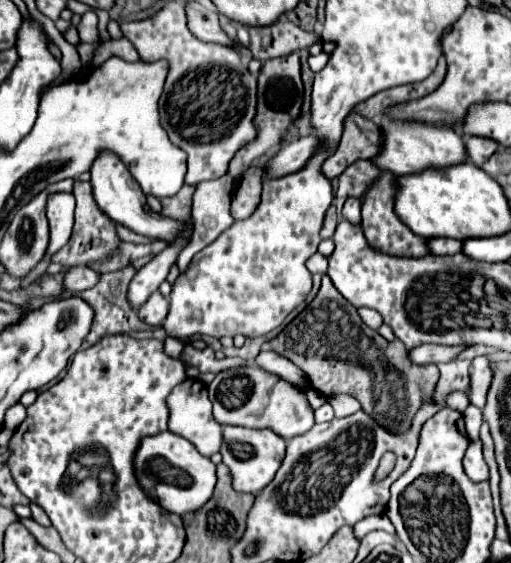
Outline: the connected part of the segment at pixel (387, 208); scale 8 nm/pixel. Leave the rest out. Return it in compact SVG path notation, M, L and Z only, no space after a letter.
M383 172L381 178L373 184L373 188L367 192L365 202L363 202L363 230L371 246L387 252L387 254L397 254L397 256L425 256L429 254L427 242L423 242L423 236L413 234L407 226L401 224L393 210L393 198L395 198L395 176L389 172Z

